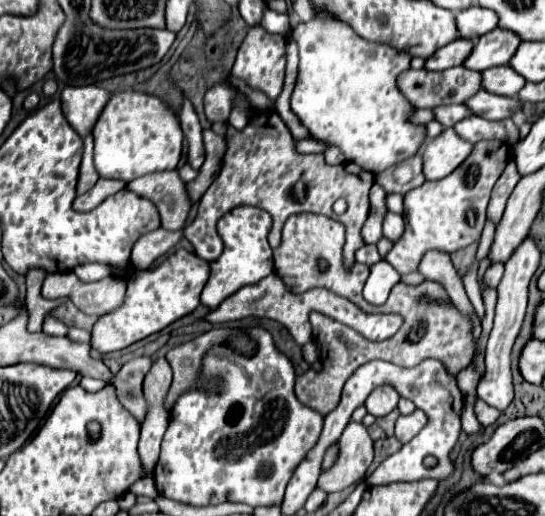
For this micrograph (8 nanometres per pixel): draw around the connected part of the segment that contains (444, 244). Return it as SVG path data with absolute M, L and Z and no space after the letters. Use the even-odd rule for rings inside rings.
M479 141L475 151L465 159L451 175L441 181L427 181L421 187L405 195L405 233L387 253L389 261L397 273L403 277L417 271L419 259L427 251L445 251L455 253L475 241L479 241L485 227L485 211L489 195L503 169L509 163L509 145L501 141Z

